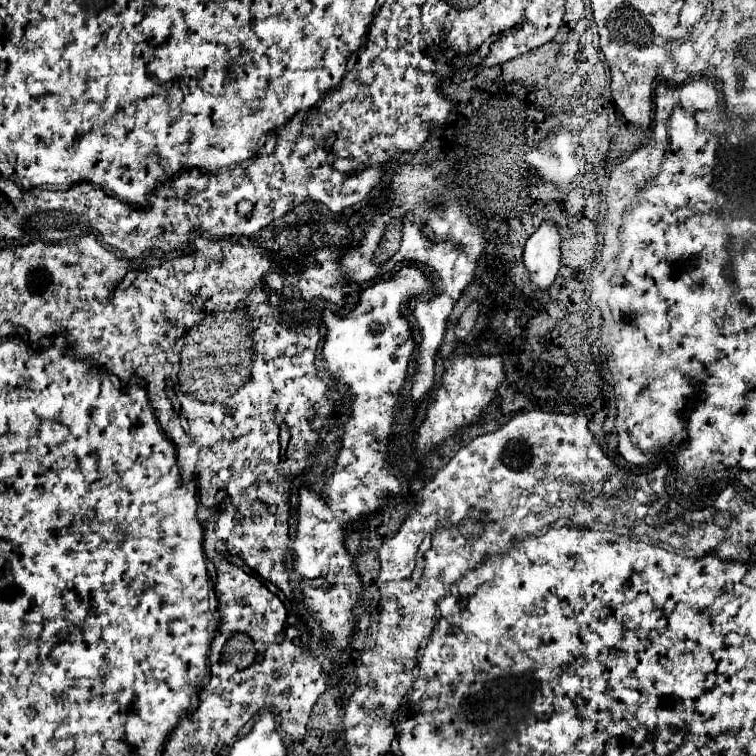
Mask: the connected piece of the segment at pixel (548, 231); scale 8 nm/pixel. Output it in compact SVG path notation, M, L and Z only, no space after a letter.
M543 222L537 232L527 240L523 264L529 270L531 284L539 292L547 292L559 270L561 236L551 222Z

